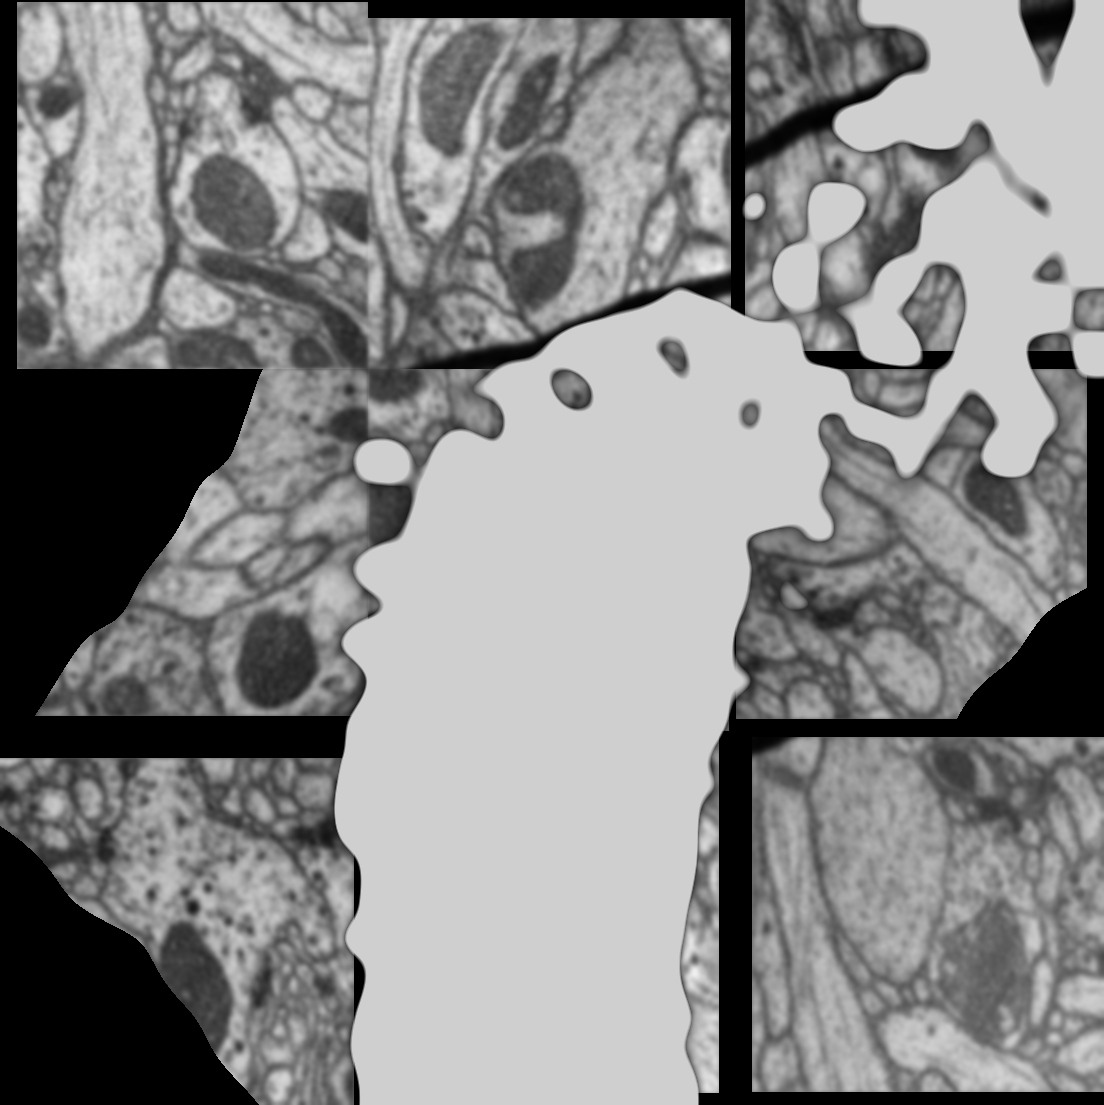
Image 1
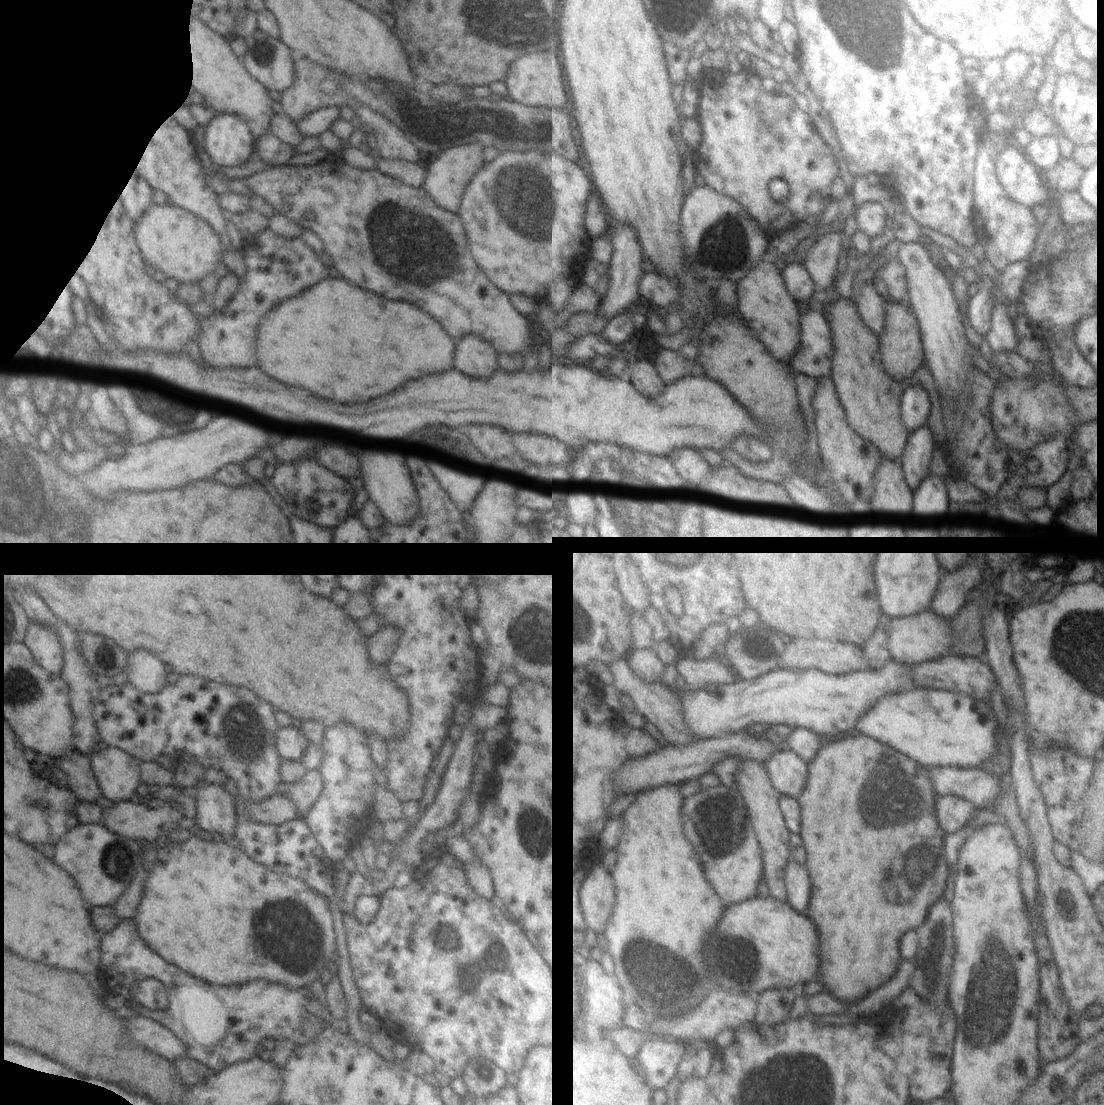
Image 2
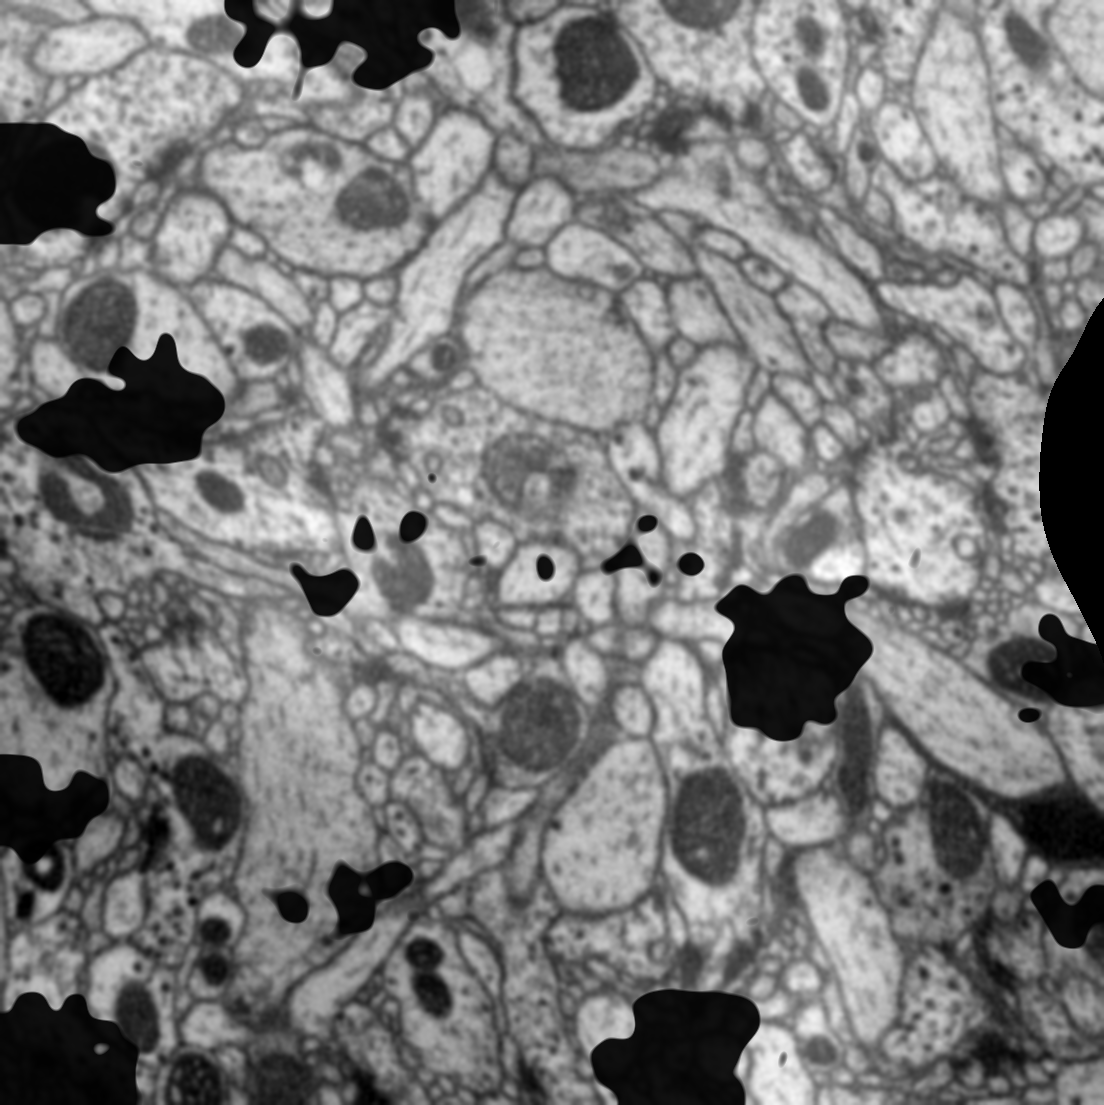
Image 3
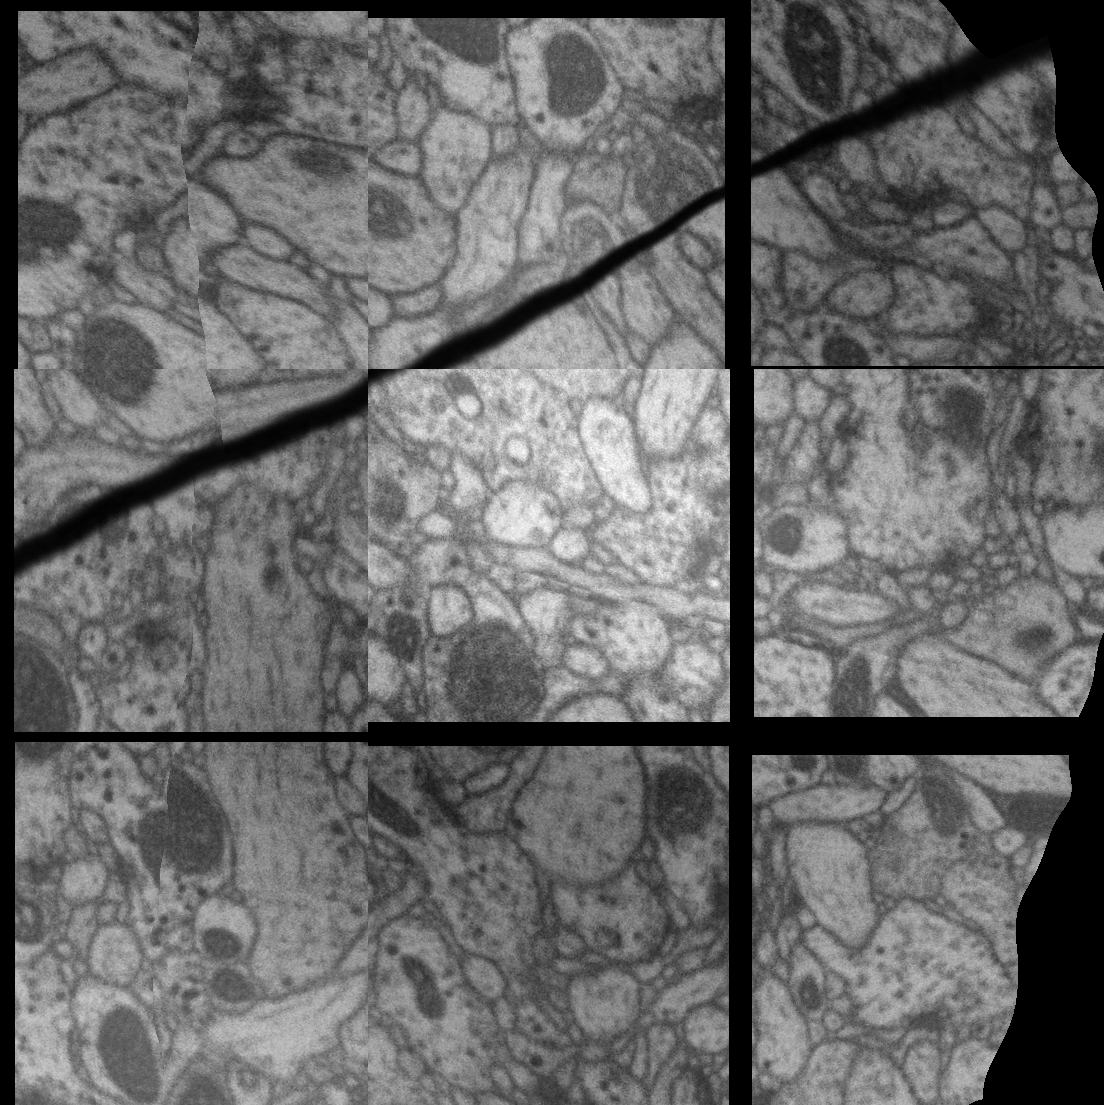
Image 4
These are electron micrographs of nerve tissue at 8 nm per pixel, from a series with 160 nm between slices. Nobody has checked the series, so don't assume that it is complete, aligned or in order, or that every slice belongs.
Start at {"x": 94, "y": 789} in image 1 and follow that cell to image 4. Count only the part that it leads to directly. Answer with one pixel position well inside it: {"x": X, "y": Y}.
{"x": 1009, "y": 233}

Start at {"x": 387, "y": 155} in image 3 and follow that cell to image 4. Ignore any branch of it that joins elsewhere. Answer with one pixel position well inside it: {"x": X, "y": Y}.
{"x": 401, "y": 157}

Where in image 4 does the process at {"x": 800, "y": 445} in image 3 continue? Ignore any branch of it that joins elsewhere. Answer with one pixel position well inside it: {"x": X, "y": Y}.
{"x": 768, "y": 393}

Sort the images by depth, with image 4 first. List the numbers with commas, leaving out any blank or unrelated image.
4, 3, 2, 1

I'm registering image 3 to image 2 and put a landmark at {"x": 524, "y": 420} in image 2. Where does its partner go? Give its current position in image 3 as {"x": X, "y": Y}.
{"x": 607, "y": 649}

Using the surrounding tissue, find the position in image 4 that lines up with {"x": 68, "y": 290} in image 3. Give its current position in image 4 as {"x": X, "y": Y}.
{"x": 81, "y": 340}

